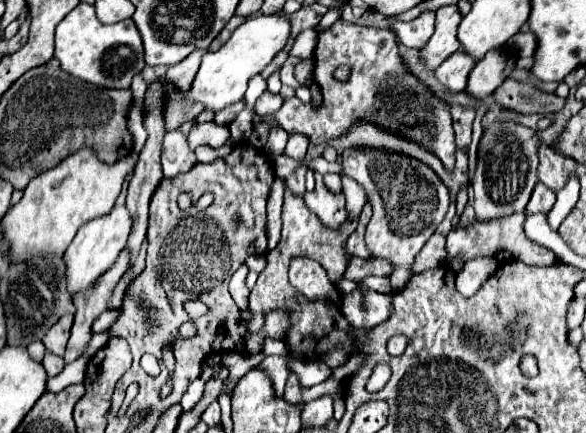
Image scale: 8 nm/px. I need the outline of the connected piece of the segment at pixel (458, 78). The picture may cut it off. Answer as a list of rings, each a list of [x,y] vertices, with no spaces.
[[[463,50],[455,52],[449,56],[437,70],[435,76],[451,90],[451,92],[461,92],[467,88],[467,76],[473,70],[477,60],[467,56]]]

